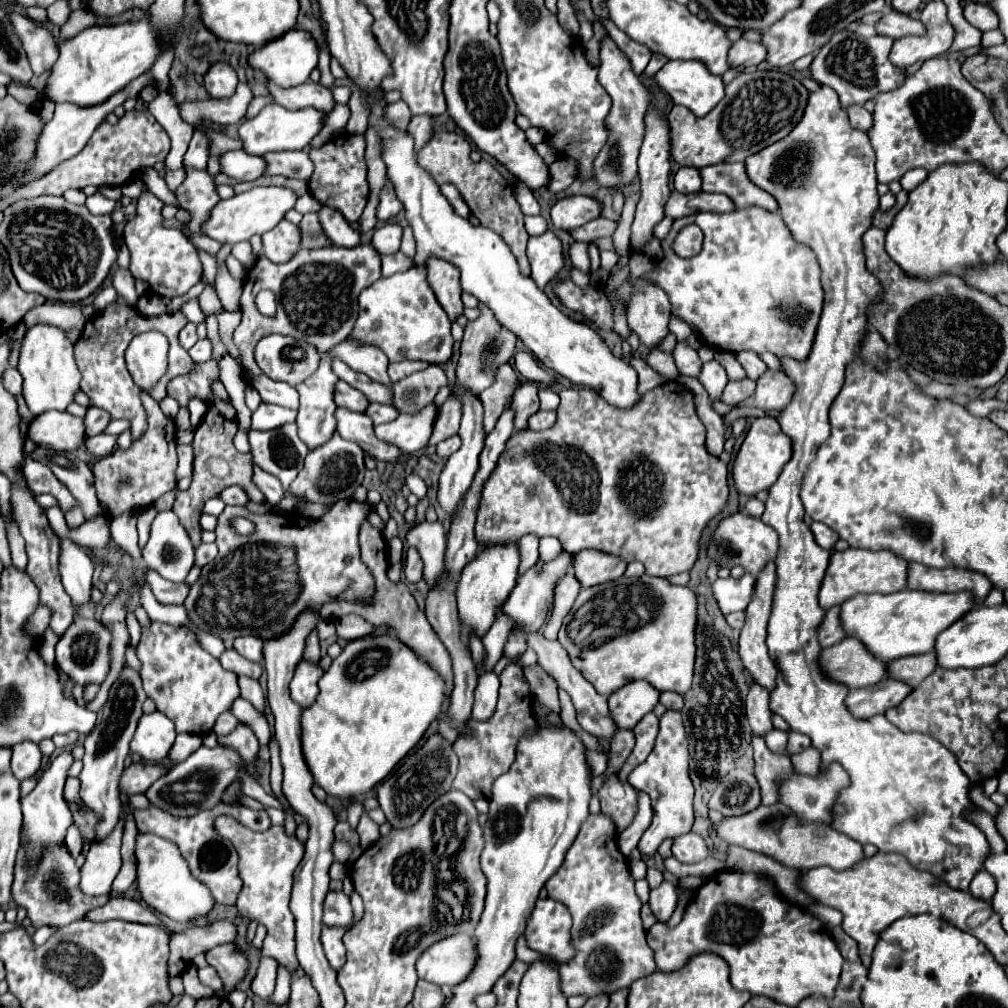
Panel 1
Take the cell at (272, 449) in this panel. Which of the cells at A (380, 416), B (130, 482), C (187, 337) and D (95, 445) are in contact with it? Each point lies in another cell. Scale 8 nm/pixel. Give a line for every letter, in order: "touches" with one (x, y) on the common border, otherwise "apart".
A: apart
B: apart
C: apart
D: apart

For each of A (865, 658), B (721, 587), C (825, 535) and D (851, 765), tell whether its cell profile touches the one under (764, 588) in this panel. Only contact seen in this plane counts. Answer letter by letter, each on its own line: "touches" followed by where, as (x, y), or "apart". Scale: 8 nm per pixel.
A: apart
B: touches (752, 594)
C: apart
D: touches (767, 628)

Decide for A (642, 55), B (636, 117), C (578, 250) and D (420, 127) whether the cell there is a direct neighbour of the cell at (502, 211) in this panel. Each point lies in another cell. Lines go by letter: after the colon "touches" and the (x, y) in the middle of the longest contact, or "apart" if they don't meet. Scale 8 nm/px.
A: apart
B: apart
C: apart
D: touches (426, 142)

